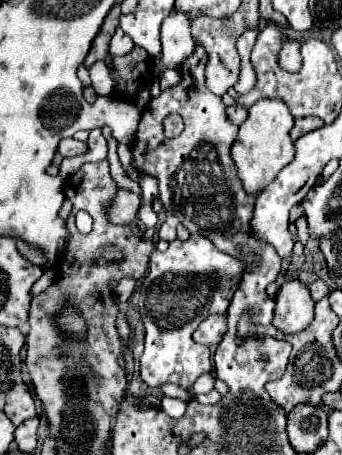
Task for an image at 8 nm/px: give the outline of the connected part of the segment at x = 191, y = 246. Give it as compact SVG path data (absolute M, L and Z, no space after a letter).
M202 234L188 240L174 240L166 252L154 250L150 256L150 272L138 286L136 308L146 328L144 354L140 358L140 378L148 386L174 382L190 390L194 380L210 372L210 348L192 340L196 326L210 314L224 314L238 286L244 264L220 250Z

